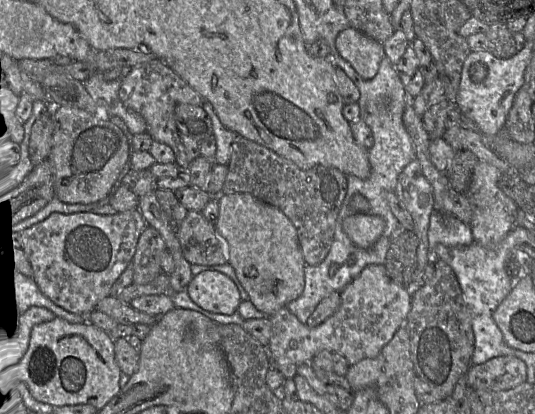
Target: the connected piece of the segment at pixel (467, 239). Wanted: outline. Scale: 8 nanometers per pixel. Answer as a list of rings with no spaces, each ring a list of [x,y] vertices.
[[[434,209],[430,216],[428,242],[432,256],[438,244],[468,246],[474,242],[474,238],[470,225],[451,214]]]

